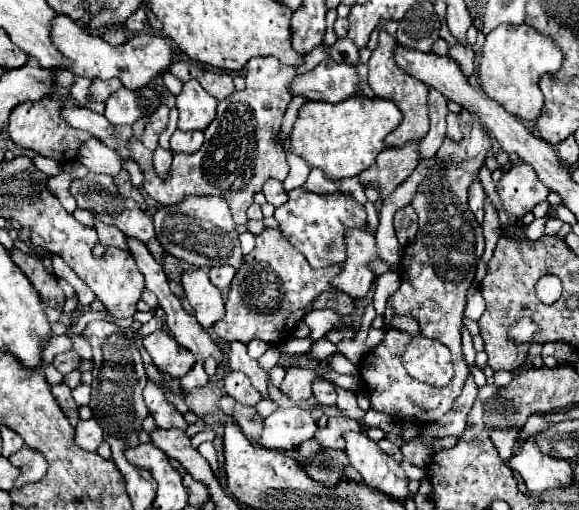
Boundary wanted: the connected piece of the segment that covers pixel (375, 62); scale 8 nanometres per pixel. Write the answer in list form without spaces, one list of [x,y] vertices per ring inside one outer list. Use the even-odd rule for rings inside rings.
[[[380,22],[378,28],[380,28],[378,48],[372,52],[372,58],[368,62],[368,66],[370,66],[368,84],[376,96],[392,100],[402,110],[404,118],[402,118],[400,126],[392,134],[388,134],[388,138],[386,138],[388,146],[400,146],[400,144],[406,144],[410,140],[420,140],[428,132],[428,124],[430,124],[430,118],[428,118],[428,86],[424,86],[420,80],[412,78],[410,74],[400,70],[400,66],[396,66],[394,52],[400,44],[396,42],[396,38],[392,34],[386,32],[386,22]]]

